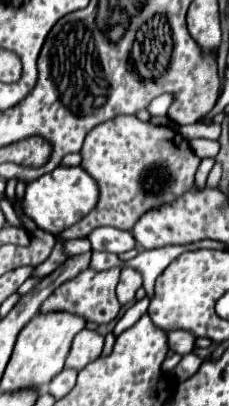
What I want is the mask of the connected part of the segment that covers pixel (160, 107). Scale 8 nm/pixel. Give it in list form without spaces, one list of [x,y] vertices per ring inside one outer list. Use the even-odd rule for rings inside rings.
[[[162,94],[162,96],[158,96],[156,100],[152,100],[148,112],[150,112],[152,116],[166,116],[166,112],[168,112],[168,108],[170,108],[172,102],[174,102],[174,96],[172,96],[172,94]]]

